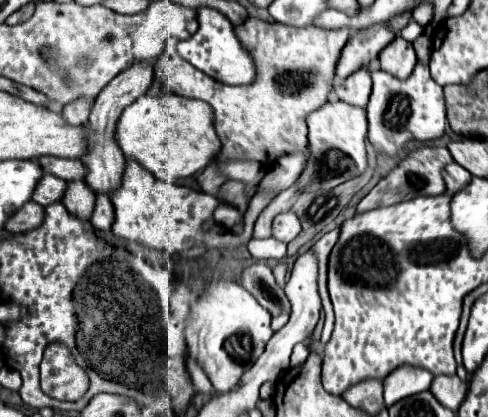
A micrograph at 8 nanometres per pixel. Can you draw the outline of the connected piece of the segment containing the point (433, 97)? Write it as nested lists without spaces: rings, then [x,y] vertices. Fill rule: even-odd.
[[[418,62],[412,76],[404,82],[396,80],[392,74],[383,70],[374,71],[372,77],[372,94],[366,108],[368,116],[368,140],[380,150],[394,156],[410,140],[434,140],[445,133],[448,125],[444,92],[438,86],[428,70],[426,62]]]

